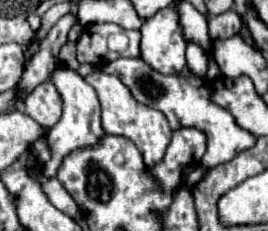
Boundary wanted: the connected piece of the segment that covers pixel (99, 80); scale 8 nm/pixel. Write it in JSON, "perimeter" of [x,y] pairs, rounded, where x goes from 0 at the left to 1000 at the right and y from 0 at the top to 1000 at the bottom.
{"perimeter":[[[381,294],[336,312],[313,346],[358,390],[358,407],[373,424],[373,450],[381,450],[381,554],[403,580],[485,597],[507,623],[507,641],[522,649],[545,719],[575,719],[582,701],[597,701],[597,684],[619,658],[619,632],[634,623],[634,597],[642,597],[642,563],[627,545],[619,502],[597,476],[575,476],[575,468],[552,468],[552,459],[522,450],[493,416],[478,372],[440,329],[403,320]]]}

